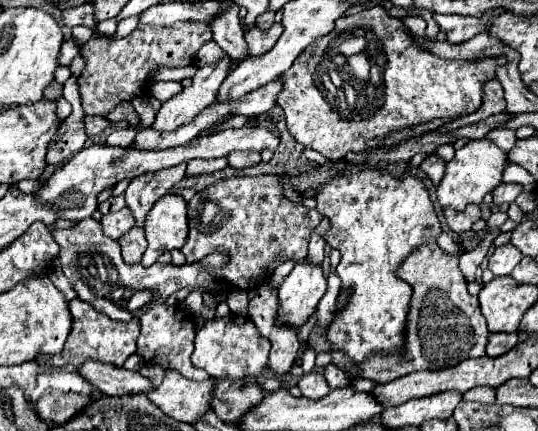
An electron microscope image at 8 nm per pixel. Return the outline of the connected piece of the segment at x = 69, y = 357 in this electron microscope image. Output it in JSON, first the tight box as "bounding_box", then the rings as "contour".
{"bounding_box":[38,298,140,368],"contour":[[[78,298],[70,300],[68,304],[72,314],[72,330],[64,344],[64,350],[54,356],[38,356],[38,364],[58,368],[58,366],[80,366],[84,360],[96,360],[96,362],[108,362],[114,366],[122,366],[130,354],[136,352],[136,340],[140,334],[140,322],[138,318],[132,318],[130,322],[116,322],[108,316],[96,312],[92,304],[82,302]]]}

